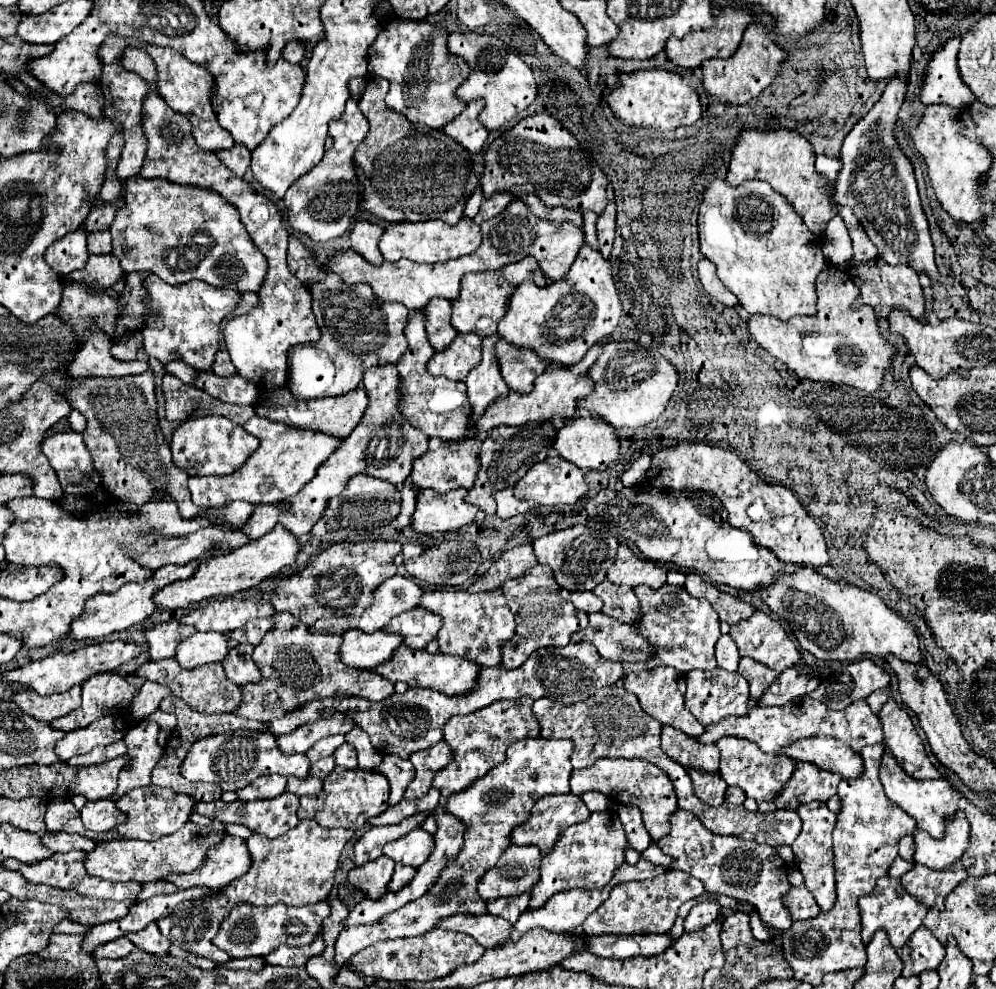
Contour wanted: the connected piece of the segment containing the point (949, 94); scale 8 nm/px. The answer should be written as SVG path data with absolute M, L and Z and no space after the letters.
M954 35L940 45L926 65L926 75L920 83L919 100L924 105L944 104L950 107L964 107L976 101L970 89L958 77L958 55L960 37Z

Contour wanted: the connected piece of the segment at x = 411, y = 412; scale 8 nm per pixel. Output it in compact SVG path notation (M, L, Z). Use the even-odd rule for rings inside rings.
M414 311L408 315L408 325L404 329L404 335L408 339L408 349L400 357L396 369L400 373L400 401L398 411L406 421L424 431L428 437L436 437L442 443L456 443L466 437L468 431L468 417L470 417L470 403L466 397L466 385L462 381L450 381L446 377L432 377L426 371L426 363L432 359L434 349L426 341L426 329L424 329L424 313Z

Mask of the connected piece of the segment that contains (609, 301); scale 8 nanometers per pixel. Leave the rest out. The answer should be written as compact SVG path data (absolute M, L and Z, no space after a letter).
M582 245L564 279L548 287L522 283L508 299L506 315L498 323L498 337L518 349L530 349L540 359L558 365L578 363L598 341L608 339L622 315L622 305L612 279L610 261L590 245Z

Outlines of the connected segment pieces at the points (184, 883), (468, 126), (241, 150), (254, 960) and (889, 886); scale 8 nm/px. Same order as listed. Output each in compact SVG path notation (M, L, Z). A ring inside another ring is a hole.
M226 837L214 853L210 853L206 865L202 869L196 869L194 873L188 873L186 877L170 877L168 881L176 883L178 889L188 887L226 887L230 881L236 881L246 871L250 871L250 853L246 847L246 841L240 837Z
M484 101L468 103L468 107L442 129L448 137L452 137L458 145L462 145L470 153L482 151L482 147L488 139L486 127L478 121L478 113L482 111L482 105L484 105Z
M234 145L234 149L230 151L222 151L222 153L216 153L220 157L220 161L238 177L244 177L244 173L248 171L250 167L250 161L252 161L252 155L246 147L242 145Z
M246 957L246 959L232 959L228 963L228 969L248 969L248 971L260 971L264 969L266 959L262 957Z
M882 877L870 895L858 899L858 907L860 907L860 919L862 919L862 941L868 943L870 937L878 929L882 929L888 933L888 939L894 949L900 949L908 943L908 939L922 925L928 913L924 905L918 905L918 901L914 901L914 897L910 897L906 889L902 889L900 879L892 879L892 877Z

